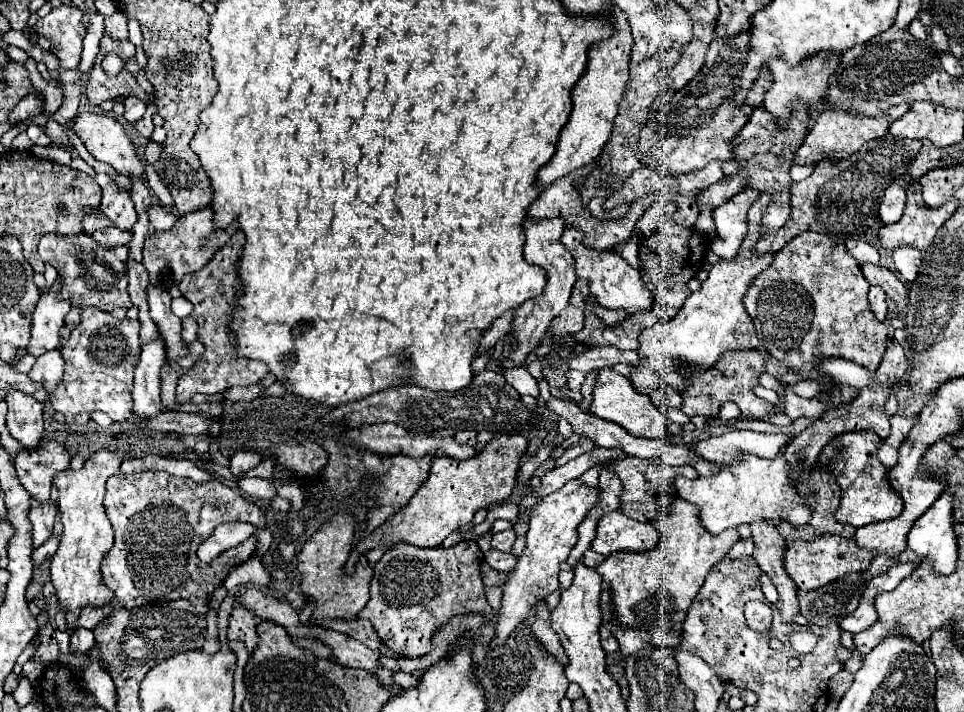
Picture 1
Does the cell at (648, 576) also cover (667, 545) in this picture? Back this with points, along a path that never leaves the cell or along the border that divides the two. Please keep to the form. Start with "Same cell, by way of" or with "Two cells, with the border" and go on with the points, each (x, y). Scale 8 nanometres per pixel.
Same cell, by way of (649, 577)

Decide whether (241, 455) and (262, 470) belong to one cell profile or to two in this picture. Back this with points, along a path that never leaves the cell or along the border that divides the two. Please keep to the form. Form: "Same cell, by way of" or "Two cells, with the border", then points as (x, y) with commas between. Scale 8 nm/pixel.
Two cells, with the border (243, 475), (243, 473), (246, 473), (248, 470), (250, 470), (250, 468), (253, 468), (254, 466)

